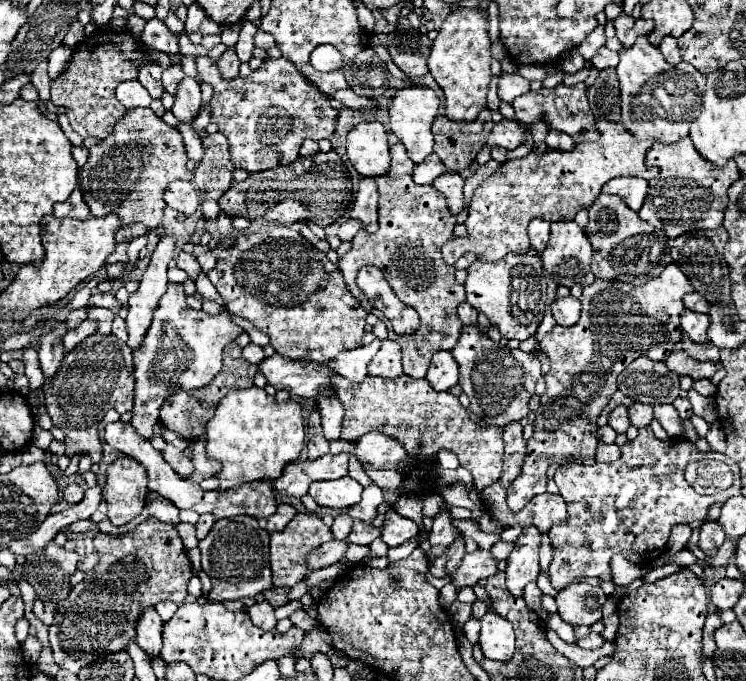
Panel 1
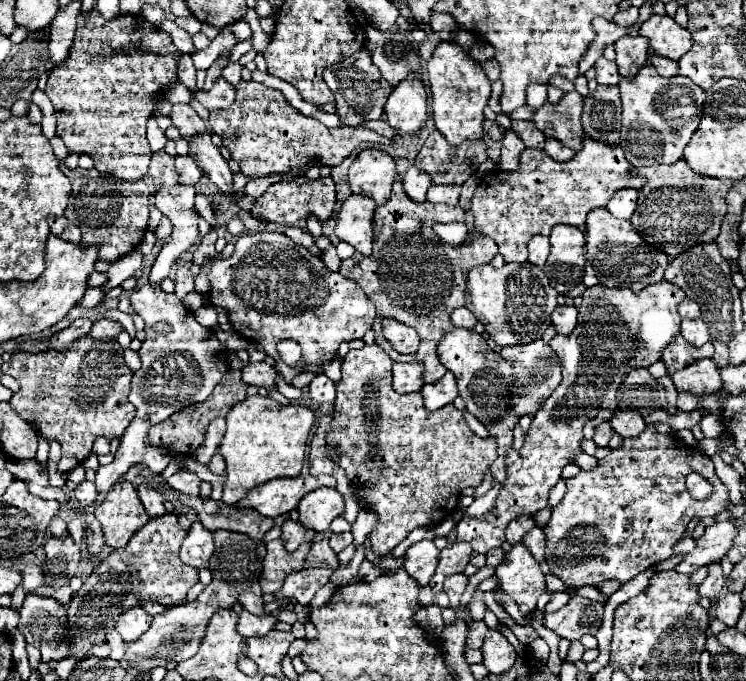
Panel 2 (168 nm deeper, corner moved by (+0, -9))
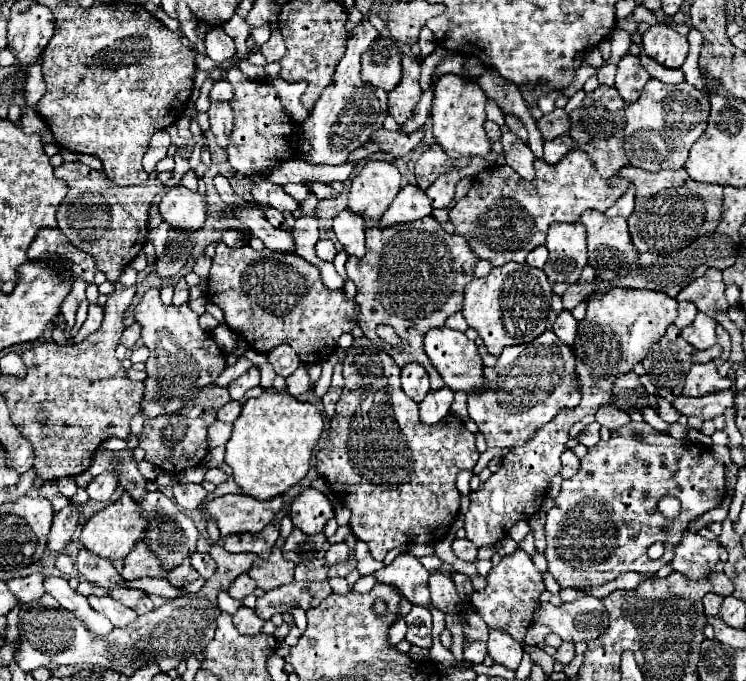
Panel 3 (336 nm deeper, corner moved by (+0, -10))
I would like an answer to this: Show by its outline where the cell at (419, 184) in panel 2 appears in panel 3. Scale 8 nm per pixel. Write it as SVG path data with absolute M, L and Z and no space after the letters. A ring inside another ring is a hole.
M408 184L398 192L388 212L384 212L380 220L380 228L390 228L392 224L406 224L430 214L432 214L432 206L426 192L420 190L418 186Z

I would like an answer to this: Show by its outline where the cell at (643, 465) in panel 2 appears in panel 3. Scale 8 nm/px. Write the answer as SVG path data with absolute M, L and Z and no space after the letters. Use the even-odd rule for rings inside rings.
M642 424L638 426L636 432L632 430L632 426L624 426L624 428L620 428L620 430L612 430L610 440L606 440L606 442L600 440L594 448L590 448L588 454L580 460L580 470L578 470L578 474L572 476L570 480L564 480L564 482L562 482L562 490L560 490L560 494L558 494L556 500L554 500L556 506L554 506L552 510L548 510L548 516L546 516L546 542L548 542L548 546L546 546L546 552L544 552L544 554L546 554L546 560L548 560L548 572L550 572L550 574L554 576L554 580L560 584L560 588L600 586L600 584L606 584L606 582L610 582L610 580L616 580L616 578L618 578L620 574L624 574L624 572L640 572L640 574L644 574L644 576L654 576L660 566L668 564L668 560L672 560L672 556L674 556L672 550L674 550L674 546L680 542L680 536L682 536L682 532L688 528L688 524L690 524L694 518L702 516L704 512L716 508L716 506L722 502L722 498L726 496L726 486L724 486L724 470L726 470L726 468L724 468L724 464L720 464L718 460L714 460L714 456L712 456L712 452L710 452L710 446L696 444L696 442L690 442L690 440L676 440L676 438L672 438L672 436L668 436L668 434L664 434L664 432L650 430L648 426L642 426ZM636 432L644 436L642 442L634 438ZM662 496L674 496L674 498L680 500L682 508L680 508L678 518L666 520L666 518L658 512L658 500L660 500ZM662 528L666 528L666 532L664 532ZM654 542L662 542L662 544L664 544L664 554L662 554L662 558L658 558L658 560L650 560L648 554L646 554L646 550L648 550Z

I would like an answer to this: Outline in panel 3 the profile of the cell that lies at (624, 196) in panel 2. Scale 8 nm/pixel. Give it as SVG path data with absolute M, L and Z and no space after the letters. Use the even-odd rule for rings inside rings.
M628 188L624 192L624 196L620 196L620 200L616 200L616 204L612 208L608 208L604 214L606 216L622 216L622 218L628 218L634 210L634 188Z

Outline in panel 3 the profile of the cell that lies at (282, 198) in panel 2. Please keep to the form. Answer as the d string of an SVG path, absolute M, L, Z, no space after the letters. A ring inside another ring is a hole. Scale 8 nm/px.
M256 182L252 184L252 194L256 200L260 200L262 204L268 204L280 212L290 210L294 212L298 208L298 202L288 196L280 184L272 184L272 182Z

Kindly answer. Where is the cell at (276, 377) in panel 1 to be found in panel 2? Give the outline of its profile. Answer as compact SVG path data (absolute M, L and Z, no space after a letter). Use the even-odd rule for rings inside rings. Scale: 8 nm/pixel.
M250 363L242 369L242 379L248 385L256 385L256 387L266 387L266 389L276 389L276 369L268 363Z

